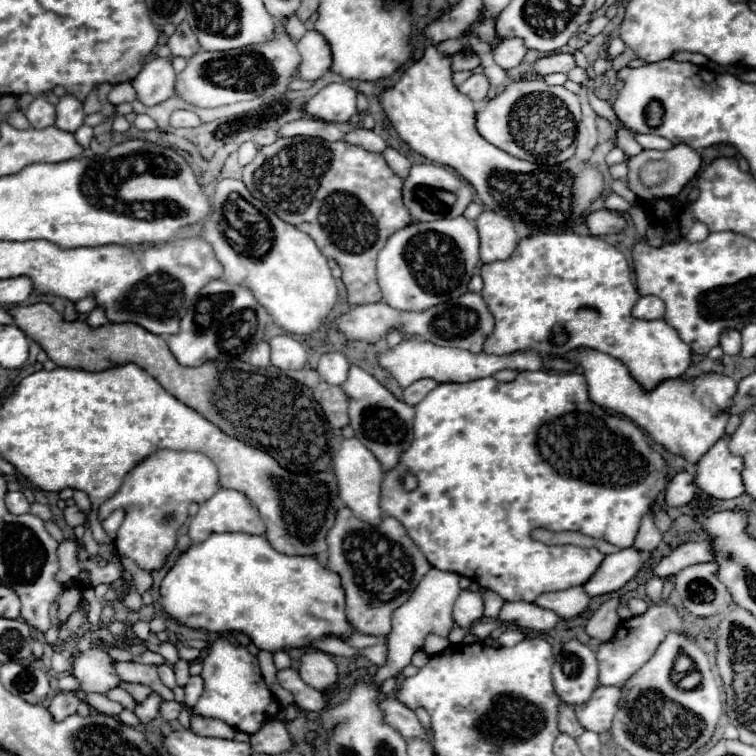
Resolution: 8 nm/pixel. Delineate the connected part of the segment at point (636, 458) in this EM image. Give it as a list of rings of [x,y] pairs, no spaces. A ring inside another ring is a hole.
[[[540,369],[540,371],[522,371],[518,377],[510,383],[500,383],[494,377],[484,377],[470,383],[440,383],[436,385],[416,407],[416,419],[414,419],[414,441],[412,445],[400,455],[400,461],[394,469],[390,469],[382,483],[382,511],[388,517],[400,519],[404,523],[410,539],[420,547],[428,563],[440,571],[452,571],[458,575],[464,575],[476,583],[480,583],[486,589],[496,591],[504,601],[534,601],[538,595],[548,591],[562,591],[568,587],[584,585],[598,565],[602,563],[604,555],[598,549],[582,549],[576,545],[544,545],[530,537],[534,529],[548,529],[548,531],[580,531],[590,537],[604,539],[608,543],[618,545],[620,549],[626,549],[634,543],[636,531],[640,527],[640,519],[652,509],[656,497],[666,489],[668,483],[668,463],[664,457],[654,451],[642,429],[632,423],[626,417],[612,415],[606,409],[594,405],[588,399],[588,389],[584,375],[578,371],[552,371],[552,369]],[[412,473],[418,481],[418,487],[414,491],[404,489],[404,475]]]

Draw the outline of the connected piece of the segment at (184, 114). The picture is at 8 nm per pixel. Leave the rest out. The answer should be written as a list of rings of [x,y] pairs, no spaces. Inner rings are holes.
[[[176,111],[170,117],[172,127],[198,127],[200,123],[202,123],[202,119],[194,111]]]

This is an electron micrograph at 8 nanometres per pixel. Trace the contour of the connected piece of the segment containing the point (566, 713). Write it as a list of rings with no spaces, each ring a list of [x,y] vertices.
[[[560,703],[560,731],[570,735],[570,737],[580,737],[584,733],[584,727],[580,725],[576,713],[572,707],[564,707],[564,703]]]

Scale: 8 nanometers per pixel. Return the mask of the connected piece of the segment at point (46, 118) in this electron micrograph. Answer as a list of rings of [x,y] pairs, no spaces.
[[[36,97],[30,107],[24,111],[26,119],[30,121],[30,125],[34,129],[44,129],[44,127],[50,127],[54,125],[56,121],[56,109],[52,103],[48,103],[44,97]]]

